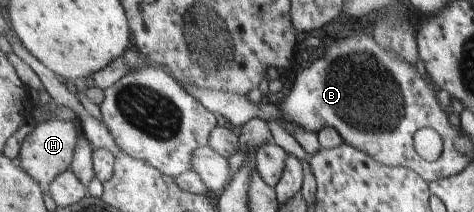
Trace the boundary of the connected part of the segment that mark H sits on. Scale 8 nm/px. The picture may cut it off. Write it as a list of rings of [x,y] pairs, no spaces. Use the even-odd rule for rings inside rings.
[[[47,120],[35,127],[28,136],[22,140],[18,154],[21,167],[42,186],[43,190],[48,192],[49,185],[71,168],[78,146],[78,136],[81,126],[77,120]]]

